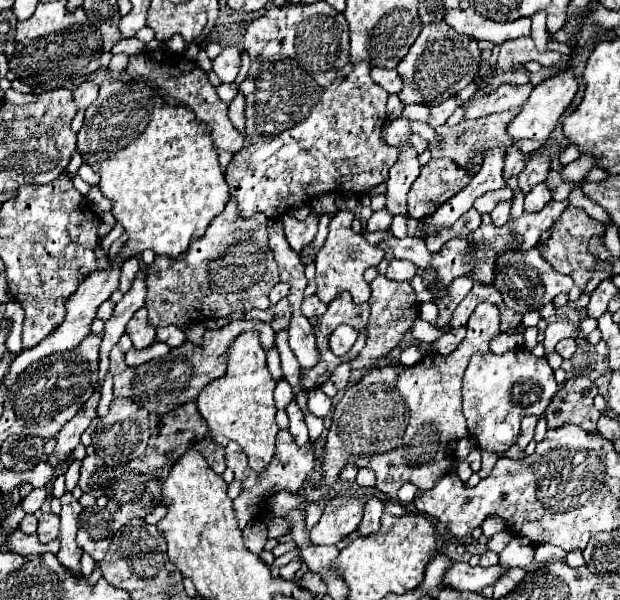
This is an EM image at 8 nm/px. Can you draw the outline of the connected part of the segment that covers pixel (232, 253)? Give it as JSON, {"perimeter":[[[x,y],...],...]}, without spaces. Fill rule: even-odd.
{"perimeter":[[[232,199],[224,213],[210,223],[206,235],[190,245],[184,257],[156,257],[146,269],[148,293],[144,307],[148,309],[150,325],[176,325],[178,329],[184,329],[186,325],[228,317],[236,311],[244,313],[254,307],[268,309],[268,293],[280,279],[278,265],[268,247],[266,221],[266,217],[242,219]]]}

